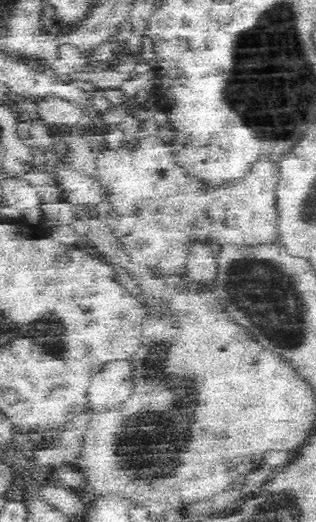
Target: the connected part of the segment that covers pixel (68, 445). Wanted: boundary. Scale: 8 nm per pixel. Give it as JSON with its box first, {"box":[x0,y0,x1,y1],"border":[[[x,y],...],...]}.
{"box":[33,408,92,469],"border":[[[85,408],[83,413],[69,420],[57,436],[54,434],[45,444],[36,446],[33,450],[34,464],[52,469],[60,464],[77,466],[92,417],[91,410]]]}

